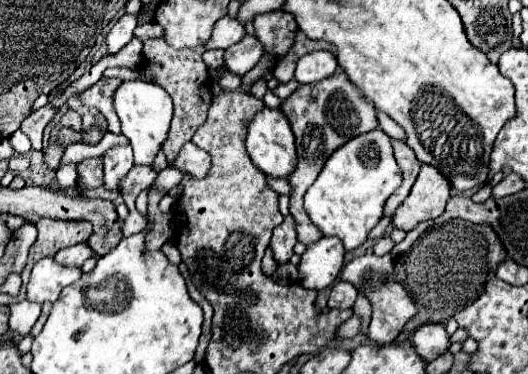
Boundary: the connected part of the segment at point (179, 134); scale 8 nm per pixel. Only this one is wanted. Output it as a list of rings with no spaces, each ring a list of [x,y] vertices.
[[[154,37],[144,41],[144,59],[138,67],[146,81],[162,85],[168,95],[174,101],[174,114],[170,125],[168,139],[164,141],[164,153],[168,157],[168,163],[178,155],[182,145],[192,139],[196,129],[204,125],[208,107],[212,103],[212,93],[210,93],[210,75],[208,75],[208,65],[202,61],[202,55],[192,51],[192,49],[172,49],[162,37]]]

